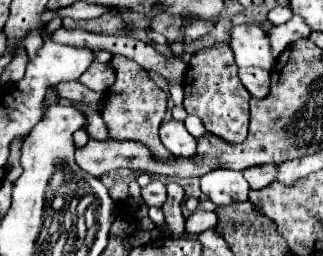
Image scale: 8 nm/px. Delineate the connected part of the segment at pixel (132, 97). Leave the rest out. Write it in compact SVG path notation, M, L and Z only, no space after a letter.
M113 55L111 57L111 65L115 69L115 83L105 93L107 97L105 97L103 109L101 109L101 117L103 117L103 121L109 127L109 137L111 139L131 139L131 141L139 141L139 143L143 143L143 145L147 145L151 149L151 153L153 153L153 157L157 161L173 161L175 157L161 145L159 135L157 135L157 131L161 127L161 121L163 121L165 113L167 113L167 95L151 81L149 73L135 61L129 61L123 55Z

